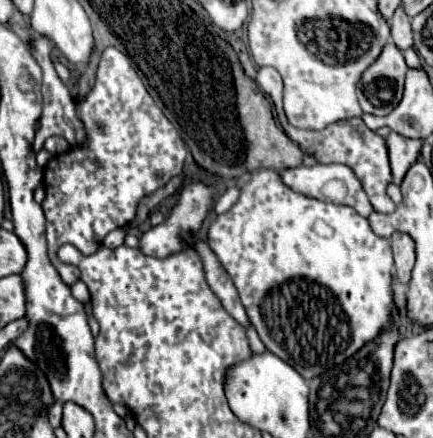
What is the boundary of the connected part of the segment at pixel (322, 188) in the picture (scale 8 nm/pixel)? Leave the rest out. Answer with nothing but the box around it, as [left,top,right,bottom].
[278,165,372,217]

